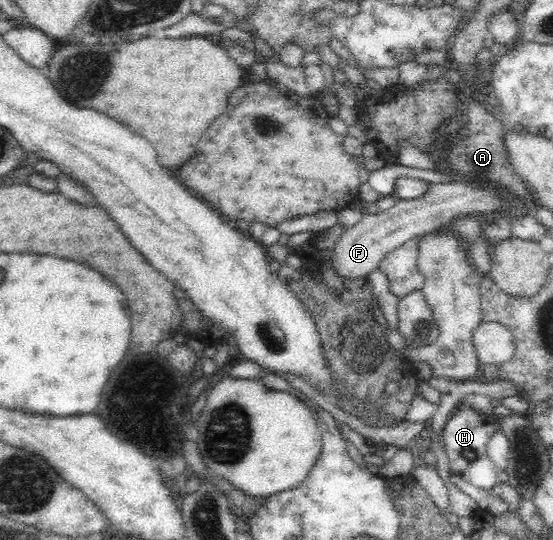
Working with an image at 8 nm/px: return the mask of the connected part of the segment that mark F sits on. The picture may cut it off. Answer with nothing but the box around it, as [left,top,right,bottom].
[331,180,510,278]

